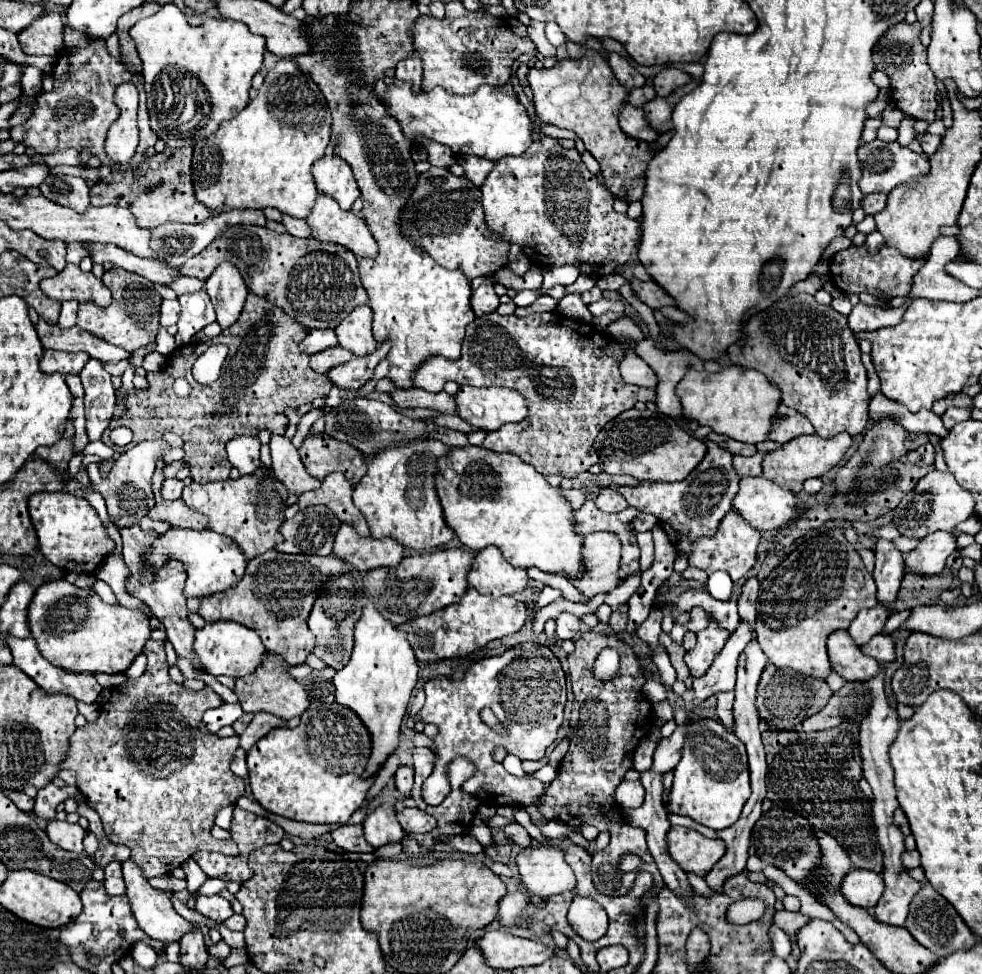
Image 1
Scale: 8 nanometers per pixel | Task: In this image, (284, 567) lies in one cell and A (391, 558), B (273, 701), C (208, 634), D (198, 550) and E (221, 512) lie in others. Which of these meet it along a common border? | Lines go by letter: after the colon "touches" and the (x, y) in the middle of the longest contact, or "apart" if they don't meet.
A: touches (340, 558)
B: touches (280, 656)
C: touches (242, 625)
D: touches (229, 587)
E: touches (262, 553)

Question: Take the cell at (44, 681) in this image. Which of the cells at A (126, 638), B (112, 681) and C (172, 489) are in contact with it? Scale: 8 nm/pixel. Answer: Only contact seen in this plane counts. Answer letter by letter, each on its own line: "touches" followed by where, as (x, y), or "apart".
A: touches (54, 663)
B: touches (97, 681)
C: apart

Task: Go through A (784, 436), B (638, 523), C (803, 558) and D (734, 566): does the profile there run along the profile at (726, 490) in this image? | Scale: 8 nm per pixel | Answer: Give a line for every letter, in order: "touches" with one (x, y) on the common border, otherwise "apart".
A: apart
B: touches (652, 514)
C: apart
D: touches (708, 535)

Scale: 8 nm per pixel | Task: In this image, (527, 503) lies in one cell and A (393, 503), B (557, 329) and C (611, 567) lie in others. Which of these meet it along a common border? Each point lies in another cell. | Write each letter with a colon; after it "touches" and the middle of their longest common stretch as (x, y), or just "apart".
A: touches (437, 493)
B: touches (518, 456)
C: touches (582, 560)

